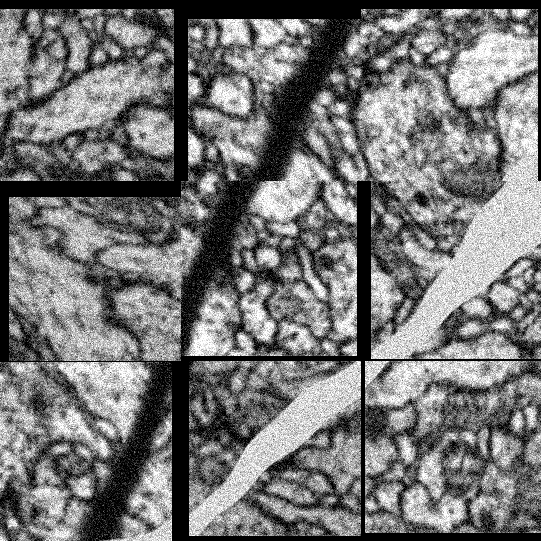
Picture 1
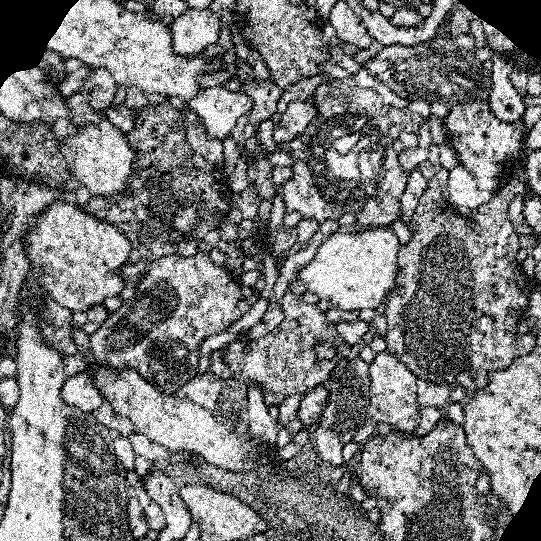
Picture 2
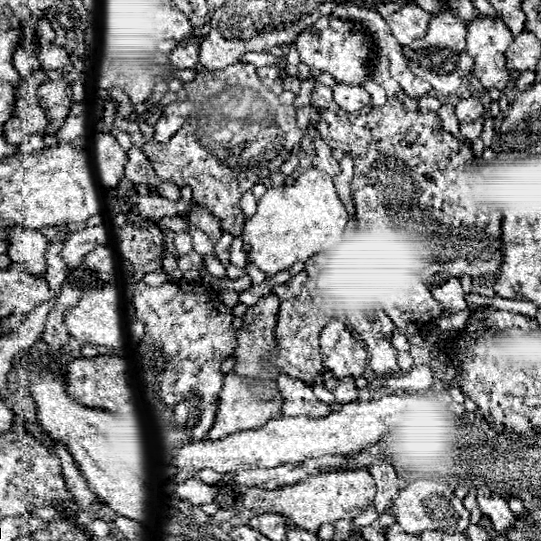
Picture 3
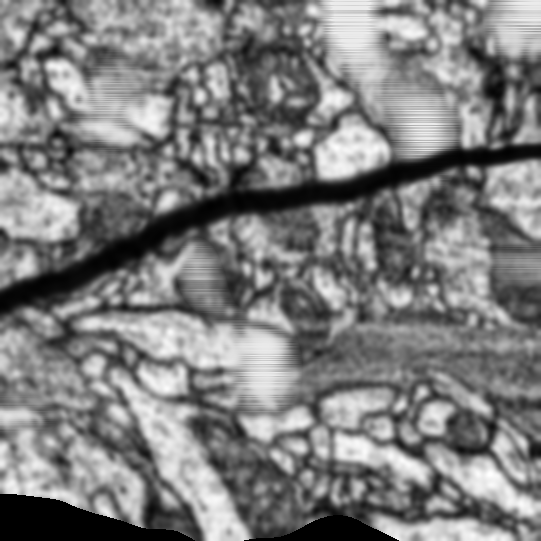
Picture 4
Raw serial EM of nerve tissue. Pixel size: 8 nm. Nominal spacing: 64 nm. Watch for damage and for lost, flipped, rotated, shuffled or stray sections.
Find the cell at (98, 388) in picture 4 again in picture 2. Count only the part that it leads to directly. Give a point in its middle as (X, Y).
(5, 368)

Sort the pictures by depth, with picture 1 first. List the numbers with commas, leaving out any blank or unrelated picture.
1, 3, 2, 4

